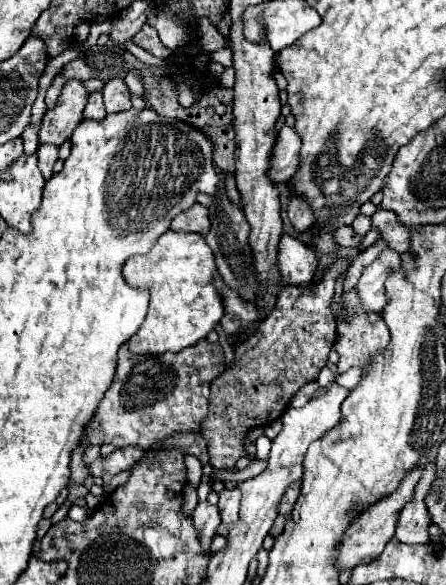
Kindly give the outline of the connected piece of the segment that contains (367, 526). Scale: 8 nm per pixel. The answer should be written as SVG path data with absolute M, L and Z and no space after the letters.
M413 469L411 473L407 473L407 477L399 483L397 491L383 497L383 501L379 501L379 505L371 505L371 509L367 509L367 513L361 513L353 523L351 523L351 533L347 533L347 537L343 537L343 549L339 553L339 569L349 567L353 569L355 565L373 561L375 557L379 557L379 553L385 549L387 541L395 535L397 529L397 519L401 515L401 509L405 507L405 503L409 503L413 499L415 487L419 483L419 479L423 477L423 469Z

